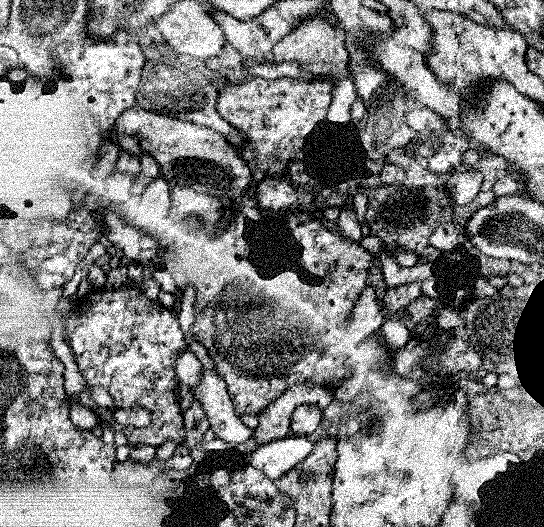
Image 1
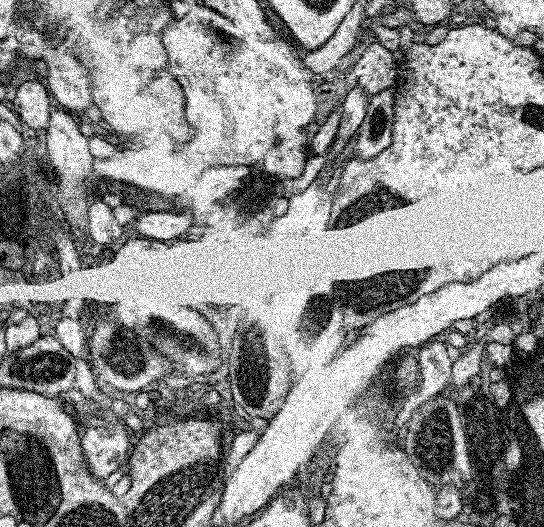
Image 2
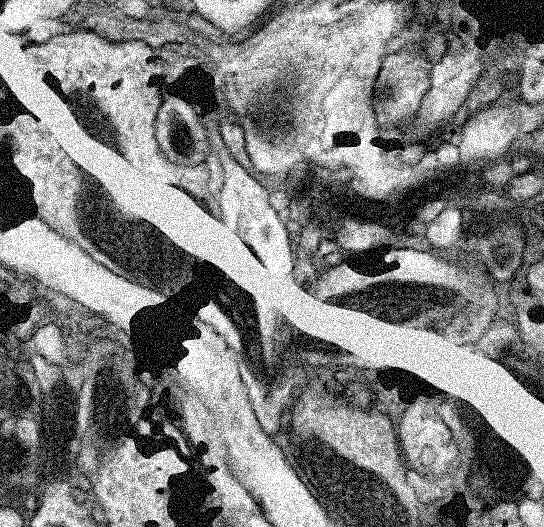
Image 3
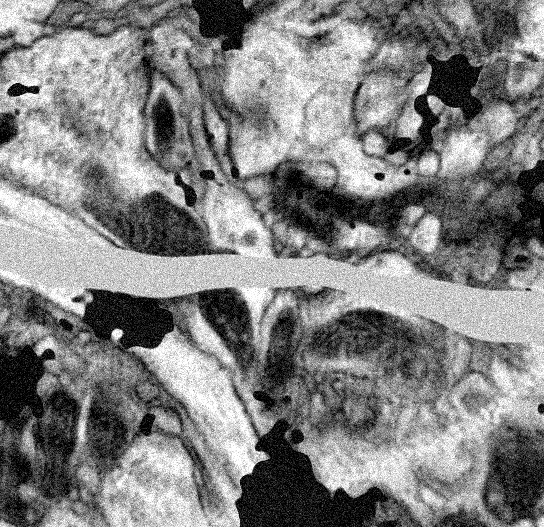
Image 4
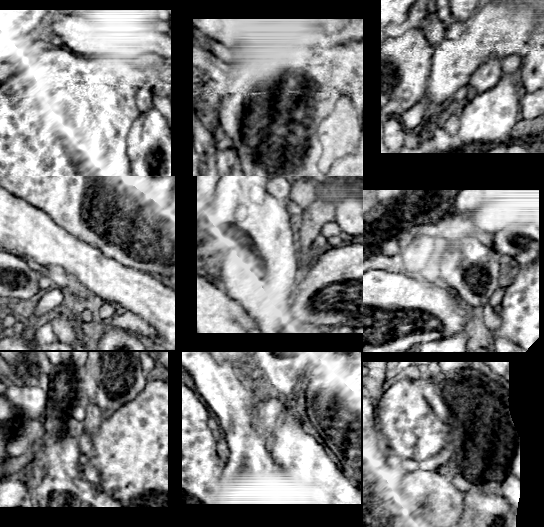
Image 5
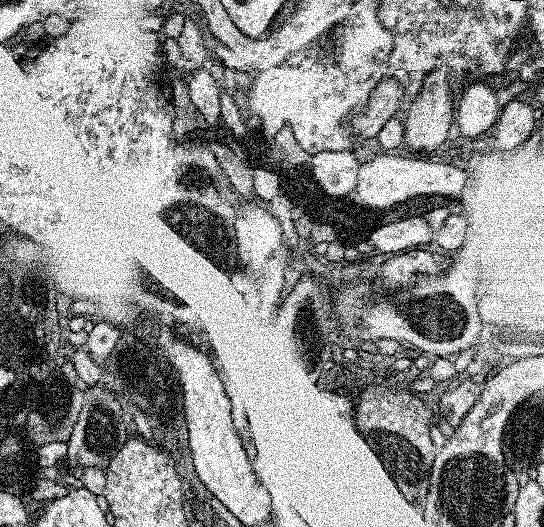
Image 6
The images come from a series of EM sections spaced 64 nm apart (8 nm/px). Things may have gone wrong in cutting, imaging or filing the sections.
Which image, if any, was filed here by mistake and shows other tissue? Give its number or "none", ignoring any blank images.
1

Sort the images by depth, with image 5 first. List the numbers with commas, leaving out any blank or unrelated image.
5, 3, 4, 2, 6

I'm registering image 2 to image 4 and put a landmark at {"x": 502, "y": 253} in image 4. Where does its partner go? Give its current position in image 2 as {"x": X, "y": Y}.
{"x": 27, "y": 246}

